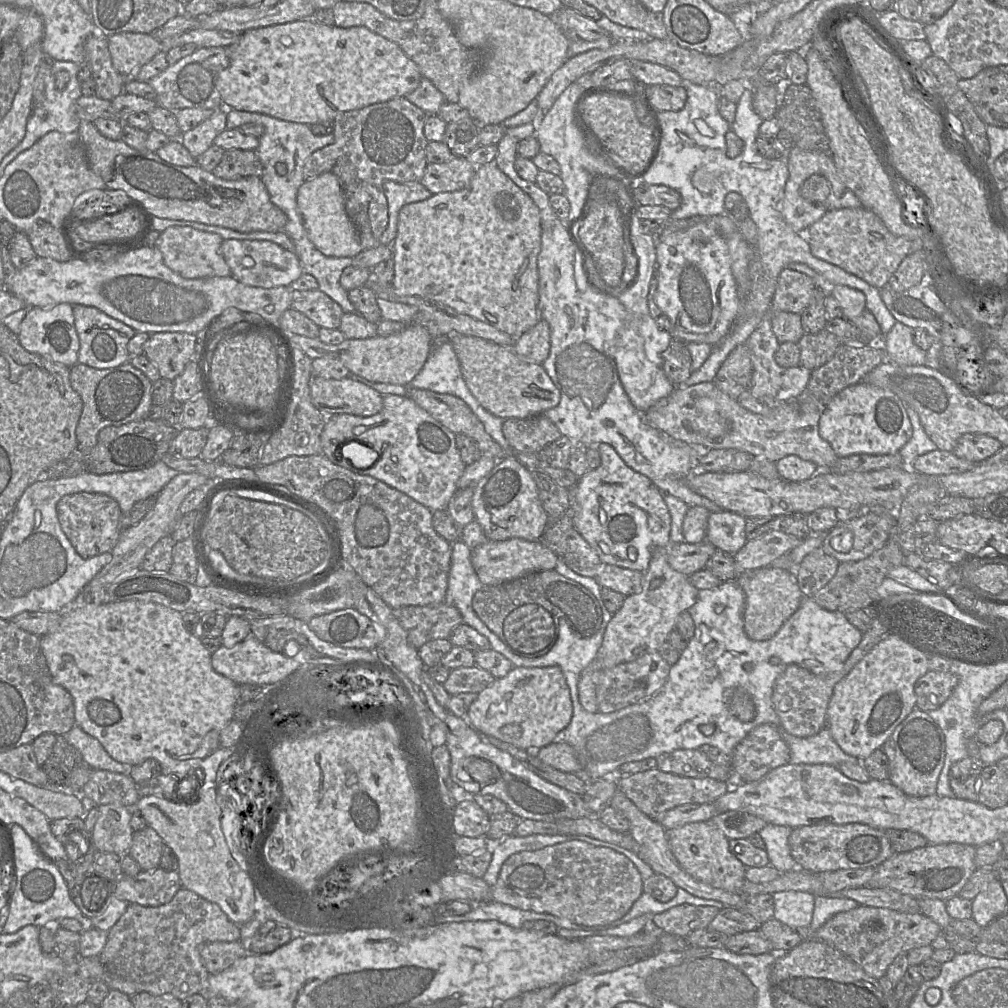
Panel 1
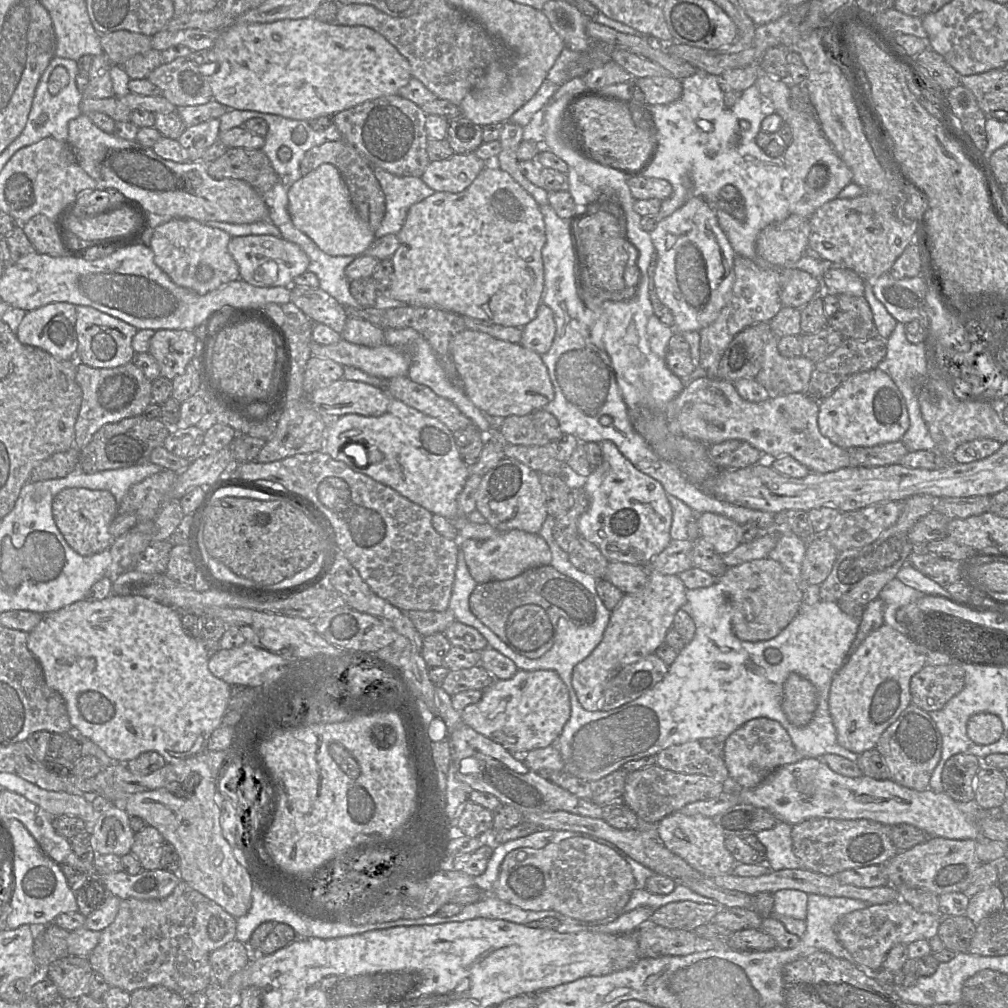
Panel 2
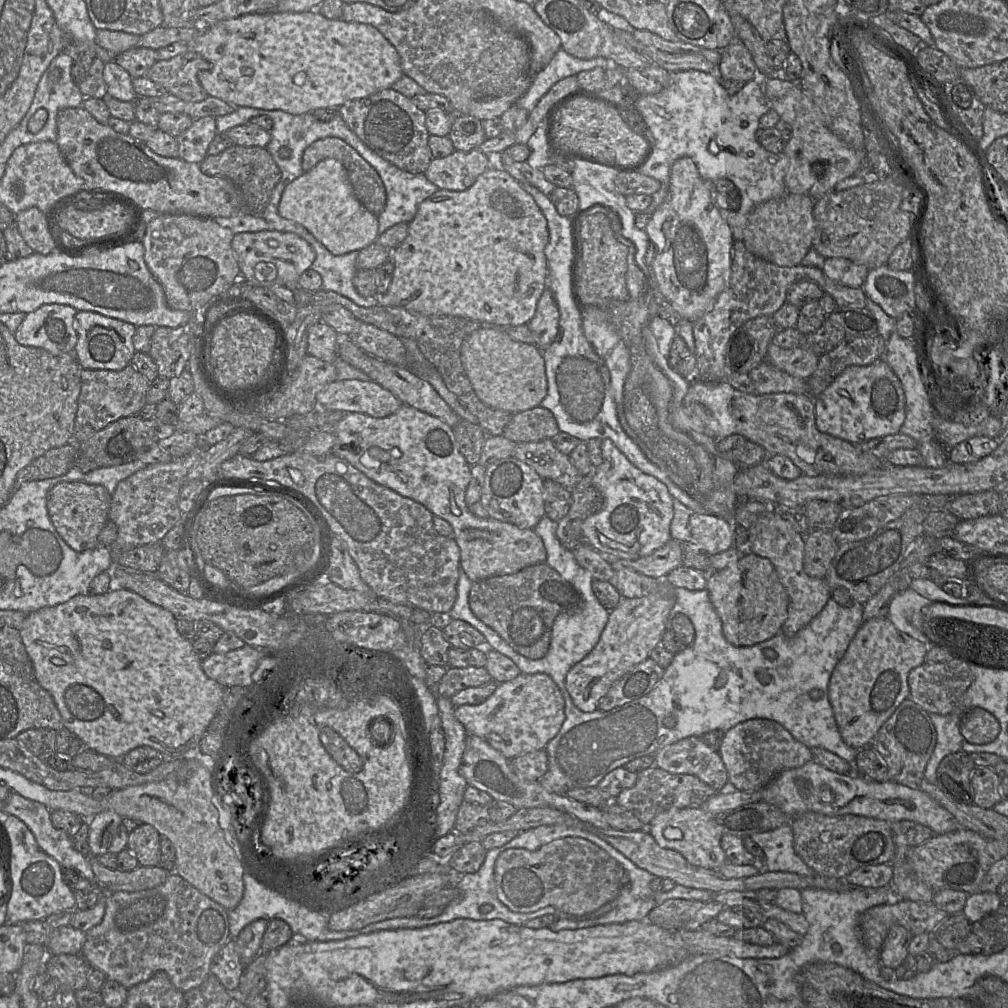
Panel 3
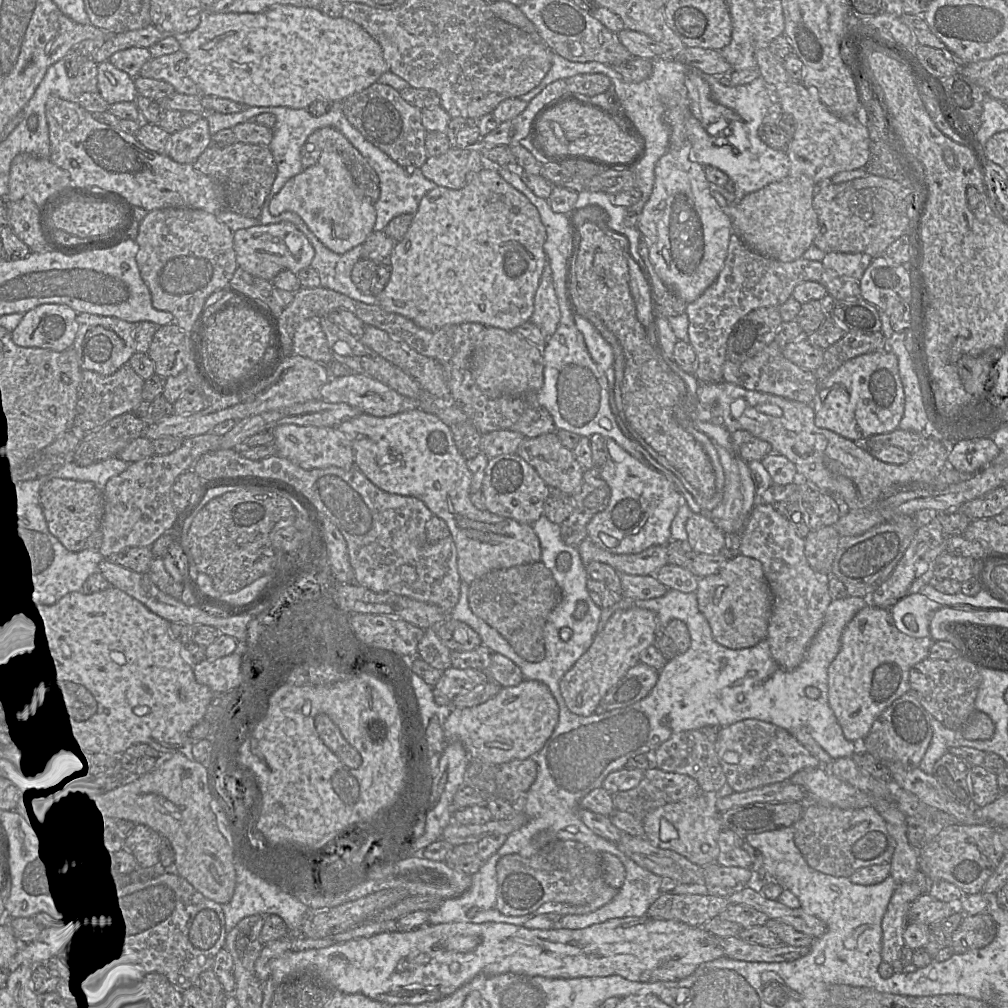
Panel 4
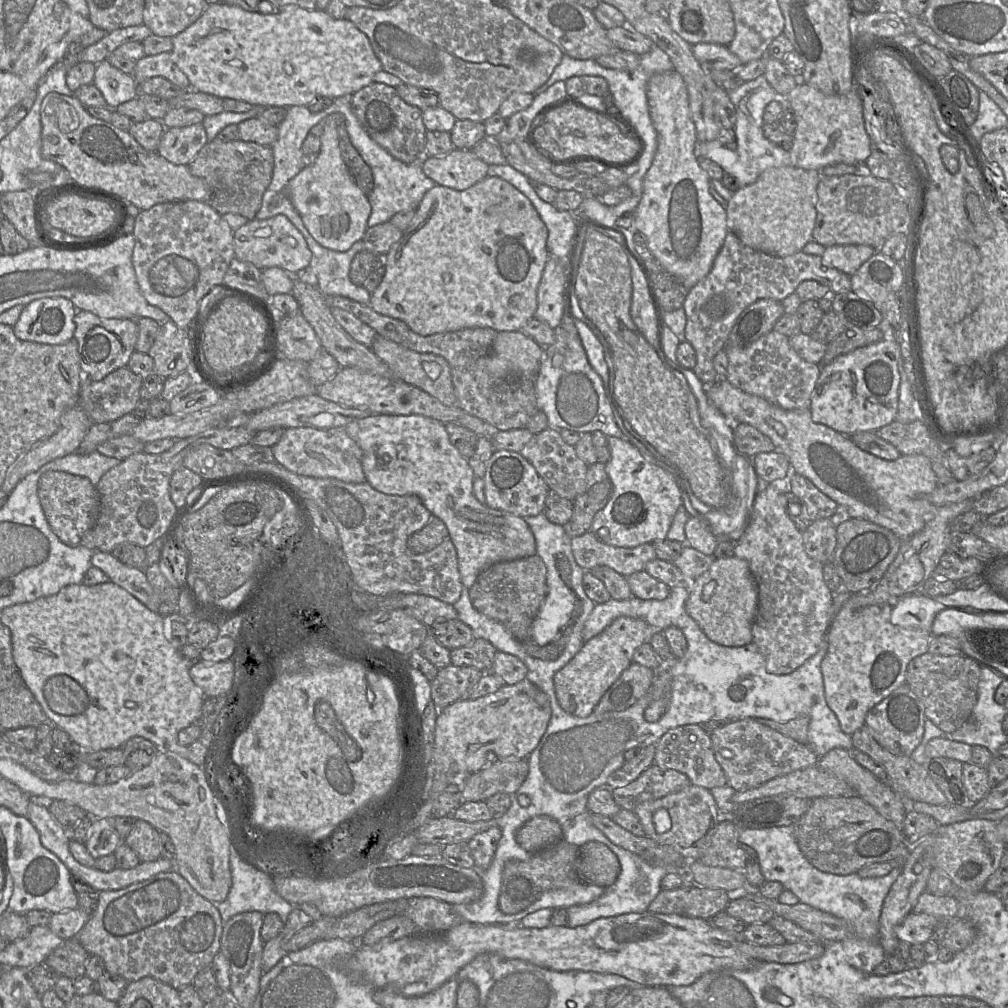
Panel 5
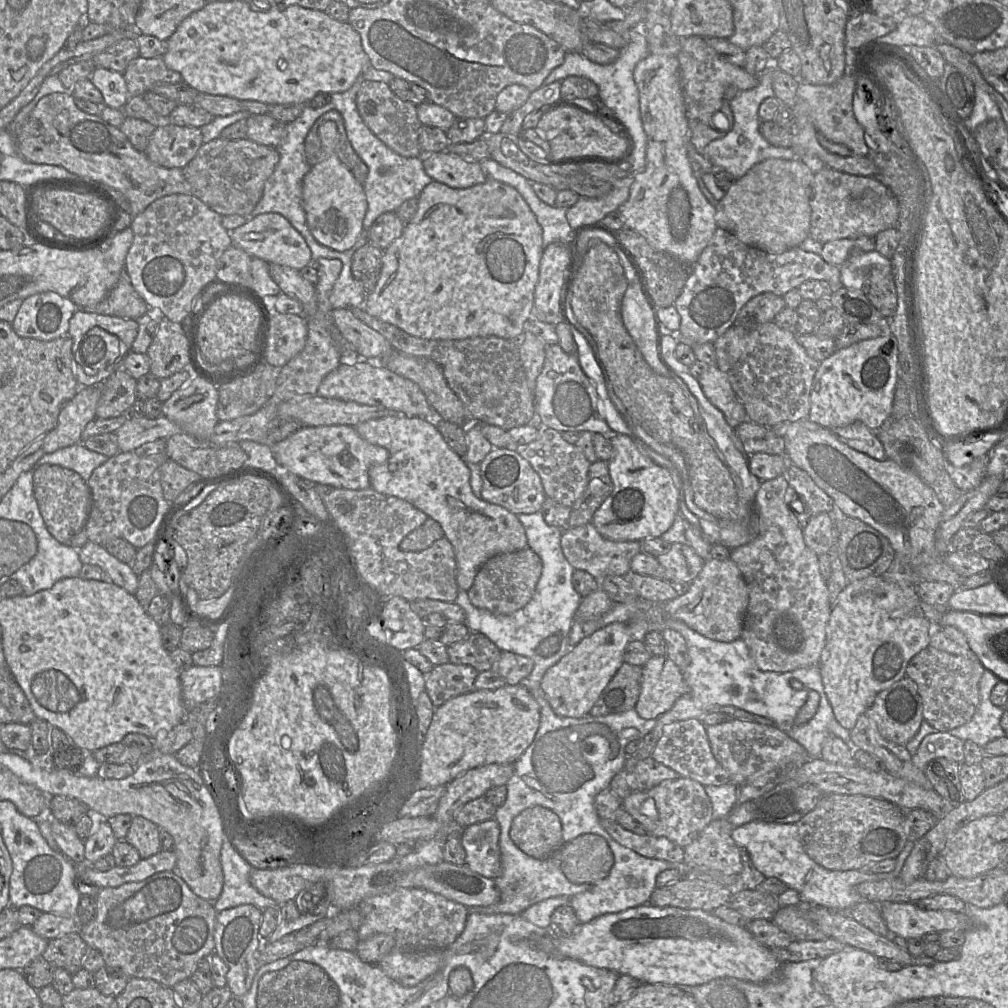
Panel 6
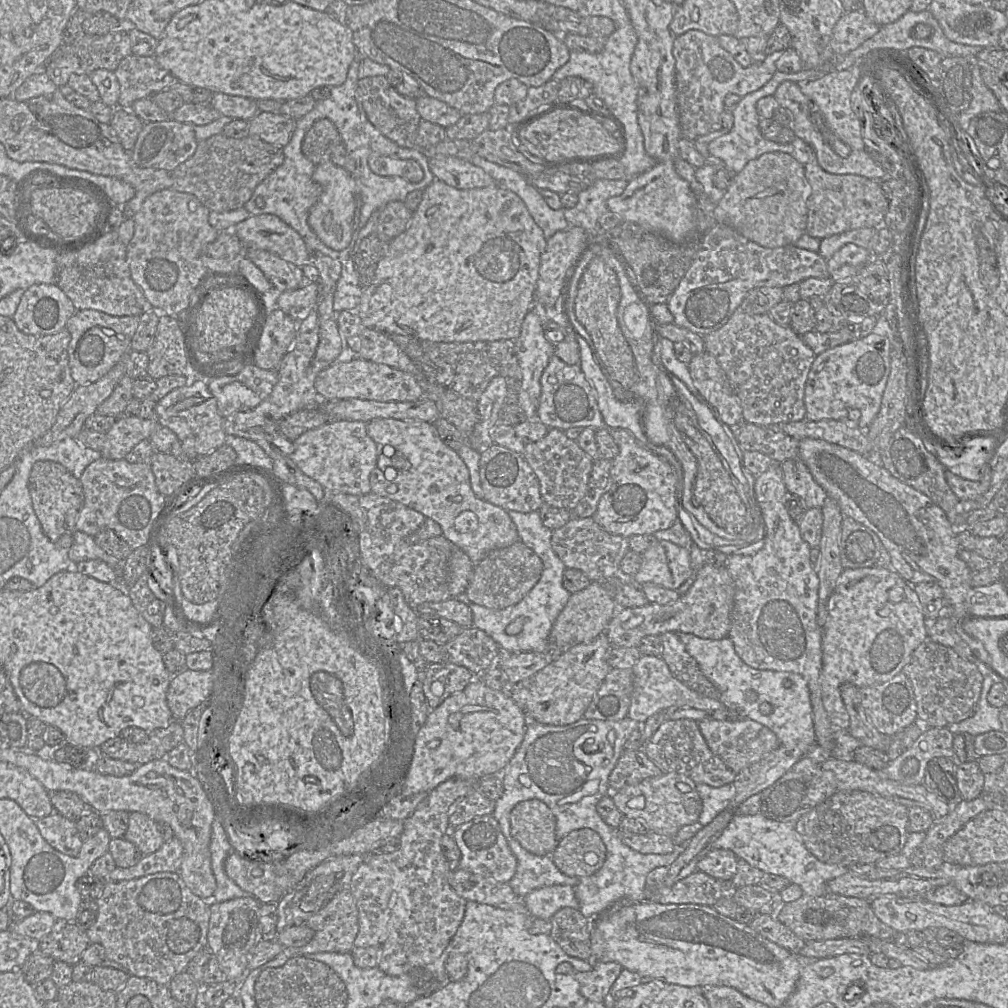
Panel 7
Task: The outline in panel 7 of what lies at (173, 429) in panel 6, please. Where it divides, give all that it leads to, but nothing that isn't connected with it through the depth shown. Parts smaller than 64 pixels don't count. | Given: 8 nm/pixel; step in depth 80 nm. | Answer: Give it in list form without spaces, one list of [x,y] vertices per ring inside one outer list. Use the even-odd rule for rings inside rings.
[[[120,416],[108,430],[106,441],[100,451],[102,458],[121,460],[139,442],[149,437],[159,427],[158,421],[142,419],[139,416]]]

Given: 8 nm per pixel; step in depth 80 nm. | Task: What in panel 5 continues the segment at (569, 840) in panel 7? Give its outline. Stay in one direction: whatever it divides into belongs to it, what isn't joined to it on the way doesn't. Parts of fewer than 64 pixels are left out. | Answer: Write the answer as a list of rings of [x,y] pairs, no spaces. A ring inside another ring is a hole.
[[[589,841],[580,847],[577,863],[579,881],[607,888],[615,883],[620,871],[617,855],[605,844]]]

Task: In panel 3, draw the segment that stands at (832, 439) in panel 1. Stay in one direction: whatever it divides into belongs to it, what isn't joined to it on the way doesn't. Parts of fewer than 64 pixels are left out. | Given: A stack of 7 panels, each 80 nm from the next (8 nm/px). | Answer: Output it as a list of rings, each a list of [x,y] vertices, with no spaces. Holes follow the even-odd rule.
[[[883,357],[867,366],[849,366],[813,399],[817,429],[852,444],[899,433],[905,421],[902,385]]]

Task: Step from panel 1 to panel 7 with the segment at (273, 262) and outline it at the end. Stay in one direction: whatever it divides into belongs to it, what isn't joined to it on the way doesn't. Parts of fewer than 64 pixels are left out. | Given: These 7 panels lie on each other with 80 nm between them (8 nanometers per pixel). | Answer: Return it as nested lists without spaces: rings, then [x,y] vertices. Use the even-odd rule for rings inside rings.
[[[276,215],[250,216],[233,231],[247,248],[269,251],[299,267],[310,263],[310,252],[302,236]]]

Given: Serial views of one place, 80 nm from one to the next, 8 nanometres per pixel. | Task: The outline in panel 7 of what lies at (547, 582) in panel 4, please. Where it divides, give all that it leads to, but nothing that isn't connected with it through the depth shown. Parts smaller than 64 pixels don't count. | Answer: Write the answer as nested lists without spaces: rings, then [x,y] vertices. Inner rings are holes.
[[[518,541],[491,551],[474,568],[466,589],[468,599],[489,609],[505,609],[519,603],[541,578],[543,563],[533,550]]]

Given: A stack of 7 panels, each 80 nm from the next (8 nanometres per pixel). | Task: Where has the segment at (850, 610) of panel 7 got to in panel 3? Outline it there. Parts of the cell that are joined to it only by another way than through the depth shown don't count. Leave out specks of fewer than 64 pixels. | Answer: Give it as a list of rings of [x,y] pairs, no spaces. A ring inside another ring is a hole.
[[[887,618],[864,621],[835,666],[829,702],[843,741],[860,750],[870,745],[883,723],[909,697],[908,675],[926,660],[929,645],[901,631]]]

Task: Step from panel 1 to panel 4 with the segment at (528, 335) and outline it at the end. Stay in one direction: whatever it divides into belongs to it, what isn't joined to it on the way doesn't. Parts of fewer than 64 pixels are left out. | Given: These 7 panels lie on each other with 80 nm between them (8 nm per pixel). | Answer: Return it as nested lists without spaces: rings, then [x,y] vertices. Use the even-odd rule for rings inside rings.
[[[546,264],[534,297],[534,311],[530,318],[542,333],[550,338],[560,322],[561,313],[552,273]]]

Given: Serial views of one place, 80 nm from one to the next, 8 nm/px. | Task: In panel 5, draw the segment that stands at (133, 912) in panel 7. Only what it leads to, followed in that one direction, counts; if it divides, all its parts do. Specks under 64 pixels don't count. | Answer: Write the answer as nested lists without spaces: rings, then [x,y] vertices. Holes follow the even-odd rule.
[[[174,868],[126,888],[98,893],[98,905],[76,939],[89,955],[99,956],[105,970],[128,982],[151,977],[176,990],[192,985],[201,970],[210,967],[220,951],[223,922],[214,904],[199,895]]]

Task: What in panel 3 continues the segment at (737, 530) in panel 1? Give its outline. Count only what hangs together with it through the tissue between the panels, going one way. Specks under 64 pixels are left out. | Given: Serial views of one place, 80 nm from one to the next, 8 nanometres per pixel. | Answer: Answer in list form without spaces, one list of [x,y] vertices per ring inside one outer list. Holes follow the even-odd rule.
[[[693,512],[689,518],[691,538],[710,555],[733,545],[733,523],[712,513]]]

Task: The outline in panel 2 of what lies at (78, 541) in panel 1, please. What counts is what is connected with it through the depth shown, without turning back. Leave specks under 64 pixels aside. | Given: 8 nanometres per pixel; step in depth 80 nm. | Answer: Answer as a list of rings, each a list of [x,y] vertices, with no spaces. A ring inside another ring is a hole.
[[[65,488],[52,501],[56,526],[68,545],[81,556],[91,556],[109,549],[114,540],[109,533],[109,526],[117,514],[118,504],[114,496],[105,490]]]

